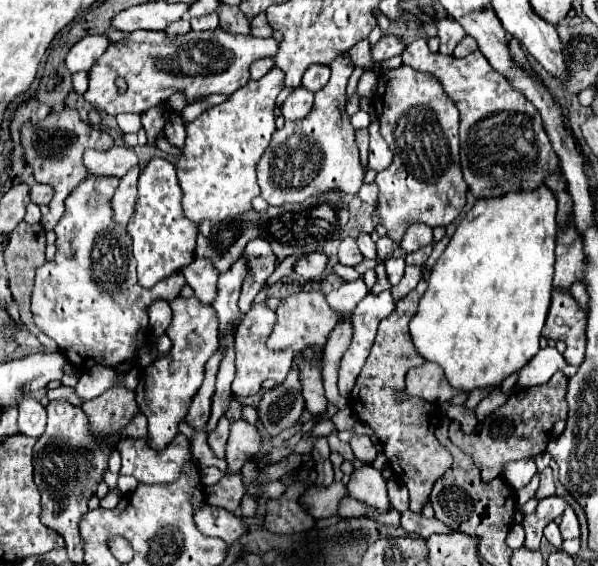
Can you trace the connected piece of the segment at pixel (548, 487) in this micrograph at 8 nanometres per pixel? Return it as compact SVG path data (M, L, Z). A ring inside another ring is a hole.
M547 467L543 473L541 473L541 483L539 483L539 489L537 489L537 499L543 499L547 495L553 495L555 493L555 483L553 483L553 475L551 475L551 469Z

